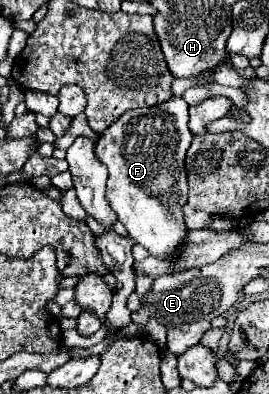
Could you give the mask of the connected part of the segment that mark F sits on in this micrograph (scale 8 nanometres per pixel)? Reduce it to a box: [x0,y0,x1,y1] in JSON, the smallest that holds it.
[96,99,192,257]

